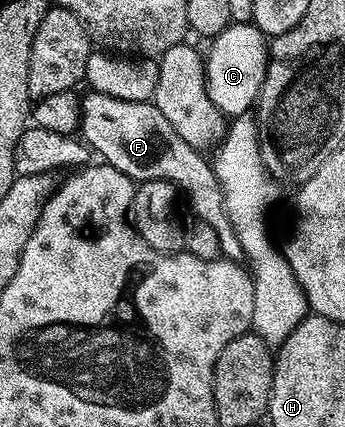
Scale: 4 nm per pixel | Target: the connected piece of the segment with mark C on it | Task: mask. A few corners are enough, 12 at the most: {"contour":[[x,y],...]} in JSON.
{"contour":[[253,22],[211,36],[206,93],[226,117],[249,114],[269,40]]}

